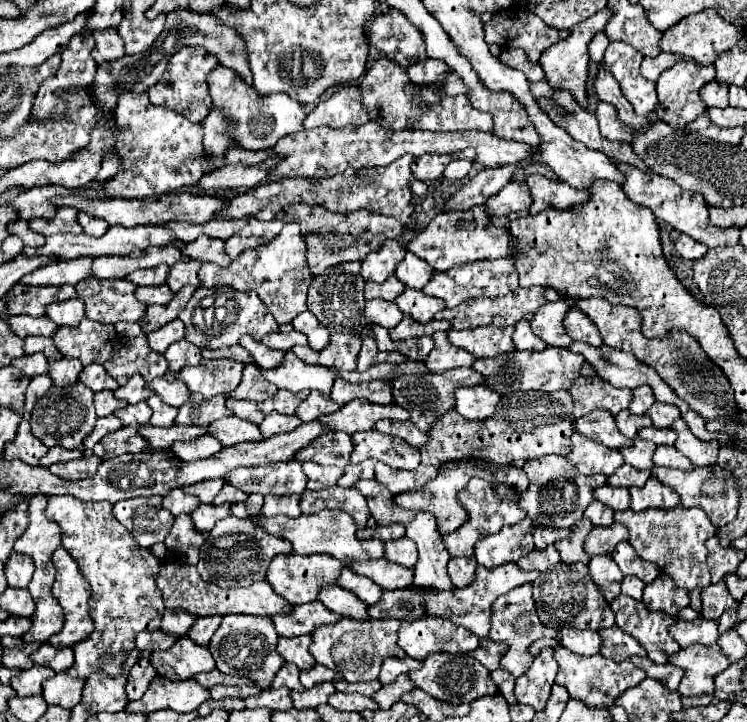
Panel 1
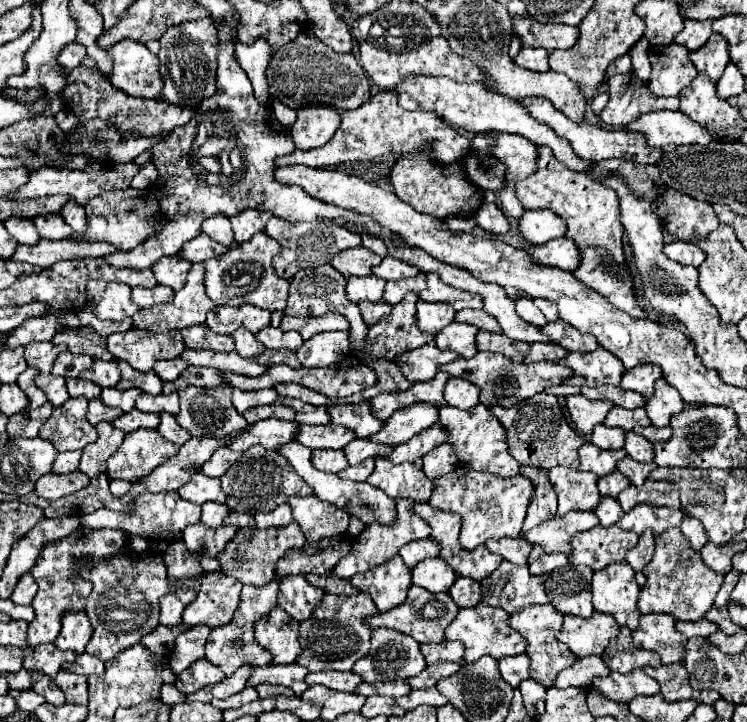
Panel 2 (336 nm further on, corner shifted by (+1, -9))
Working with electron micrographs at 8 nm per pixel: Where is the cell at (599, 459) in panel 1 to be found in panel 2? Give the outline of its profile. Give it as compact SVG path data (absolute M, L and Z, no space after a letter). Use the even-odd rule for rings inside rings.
M586 442L580 448L580 470L588 470L594 472L596 476L606 476L612 470L616 470L616 462L622 460L622 456L626 456L626 452L620 450L602 450L598 446L594 446L592 442Z

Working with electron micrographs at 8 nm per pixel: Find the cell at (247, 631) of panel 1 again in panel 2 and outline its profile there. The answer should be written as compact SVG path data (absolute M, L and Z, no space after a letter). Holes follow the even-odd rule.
M270 582L262 588L254 588L254 586L243 586L240 601L234 618L224 624L218 626L210 632L208 640L206 640L206 660L212 662L214 666L218 666L226 676L232 676L240 666L250 664L250 666L268 666L270 664L270 654L264 648L258 648L258 644L254 642L254 624L268 615L273 608L276 608L278 596L278 582Z

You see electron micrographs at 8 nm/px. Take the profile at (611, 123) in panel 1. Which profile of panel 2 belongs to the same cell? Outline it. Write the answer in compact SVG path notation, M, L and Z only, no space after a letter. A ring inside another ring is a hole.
M672 110L650 112L646 116L640 116L634 124L628 124L626 128L632 132L636 130L642 132L646 140L650 140L650 144L654 144L656 148L664 148L664 150L674 150L684 144L706 146L714 142L714 138L704 126L690 120L678 110L676 112Z

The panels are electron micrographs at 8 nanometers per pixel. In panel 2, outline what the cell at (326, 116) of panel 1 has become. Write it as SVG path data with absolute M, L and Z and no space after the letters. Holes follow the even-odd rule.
M330 106L300 108L298 118L290 128L296 148L312 150L330 142L340 126L340 114Z

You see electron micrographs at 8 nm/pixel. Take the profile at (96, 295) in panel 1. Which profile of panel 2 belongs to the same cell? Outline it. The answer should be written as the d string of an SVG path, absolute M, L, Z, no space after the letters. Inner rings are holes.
M90 280L86 286L86 302L100 320L124 320L140 310L130 300L130 286L120 282Z

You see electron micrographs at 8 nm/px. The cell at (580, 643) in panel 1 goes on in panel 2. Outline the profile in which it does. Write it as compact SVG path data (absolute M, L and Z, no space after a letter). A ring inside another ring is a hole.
M594 610L590 618L578 618L574 614L564 616L564 626L556 638L564 642L578 658L584 658L590 654L602 656L610 638L618 632L620 626L612 614Z

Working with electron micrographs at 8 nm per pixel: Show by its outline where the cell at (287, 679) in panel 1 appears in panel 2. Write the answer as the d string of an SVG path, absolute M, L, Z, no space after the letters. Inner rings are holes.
M260 684L260 686L256 686L256 692L258 692L260 698L280 696L280 694L292 696L292 694L294 694L294 692L290 692L290 688L286 688L286 686L274 686L274 684Z

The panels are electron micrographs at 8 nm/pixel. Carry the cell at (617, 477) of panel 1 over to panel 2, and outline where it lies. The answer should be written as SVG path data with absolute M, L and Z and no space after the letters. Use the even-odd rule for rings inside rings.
M624 456L618 464L616 464L616 468L634 484L634 486L642 486L644 482L646 482L646 478L648 478L648 474L656 468L656 464L654 462L648 462L648 464L642 464L642 462L636 462L636 460L632 460L630 456Z

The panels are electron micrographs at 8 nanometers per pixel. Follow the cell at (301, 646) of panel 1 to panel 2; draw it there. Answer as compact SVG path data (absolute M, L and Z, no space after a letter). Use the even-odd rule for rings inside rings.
M356 592L354 596L334 596L324 594L318 608L312 610L310 618L300 622L298 642L302 646L302 654L298 656L298 664L308 668L310 672L318 670L352 670L354 662L364 658L370 650L370 626L366 618L376 616L378 608L366 596L366 592Z

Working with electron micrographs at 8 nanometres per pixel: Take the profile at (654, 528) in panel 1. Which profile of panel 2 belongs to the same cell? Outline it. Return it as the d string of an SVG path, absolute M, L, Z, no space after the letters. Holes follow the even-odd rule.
M638 504L636 508L628 510L622 520L618 520L618 526L624 530L634 530L638 534L642 534L646 528L652 528L652 532L658 536L670 526L680 526L682 518L684 518L682 510Z

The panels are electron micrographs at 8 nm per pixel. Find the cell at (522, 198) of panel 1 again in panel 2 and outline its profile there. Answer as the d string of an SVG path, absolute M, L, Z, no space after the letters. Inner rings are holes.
M526 210L518 226L530 244L546 244L566 234L566 222L550 210Z

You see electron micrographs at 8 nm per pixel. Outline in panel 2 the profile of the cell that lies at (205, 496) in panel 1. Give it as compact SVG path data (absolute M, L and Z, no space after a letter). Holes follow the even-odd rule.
M202 472L192 476L192 480L178 490L178 494L184 500L194 502L194 504L204 504L204 502L226 504L226 494L220 488L220 480L218 478L208 478Z

